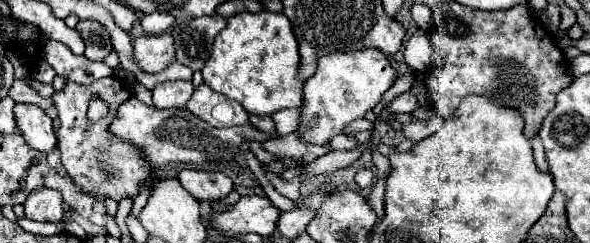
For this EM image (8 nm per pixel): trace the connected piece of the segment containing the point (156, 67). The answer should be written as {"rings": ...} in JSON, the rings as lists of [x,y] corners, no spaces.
{"rings":[[[169,33],[133,39],[135,61],[147,73],[161,73],[175,61],[175,43]]]}

